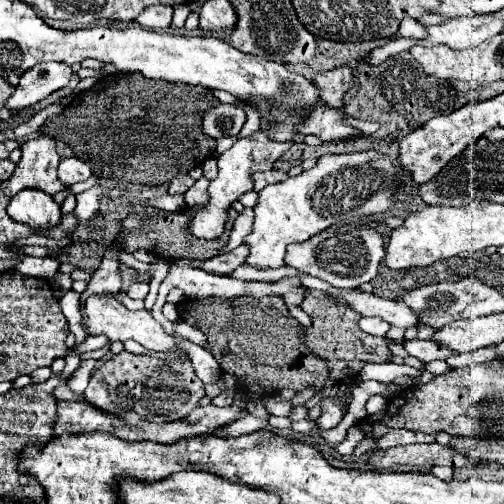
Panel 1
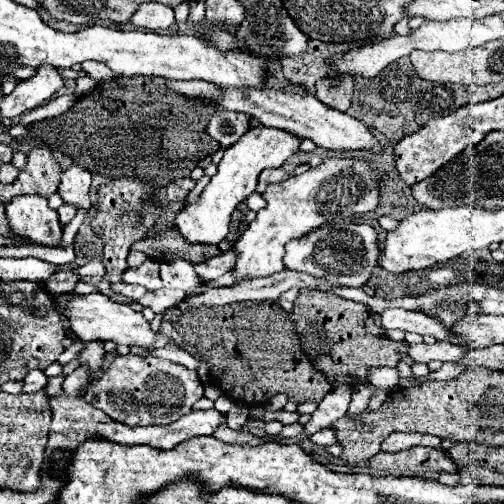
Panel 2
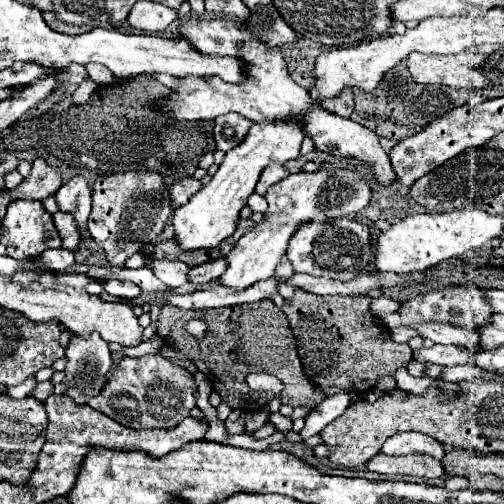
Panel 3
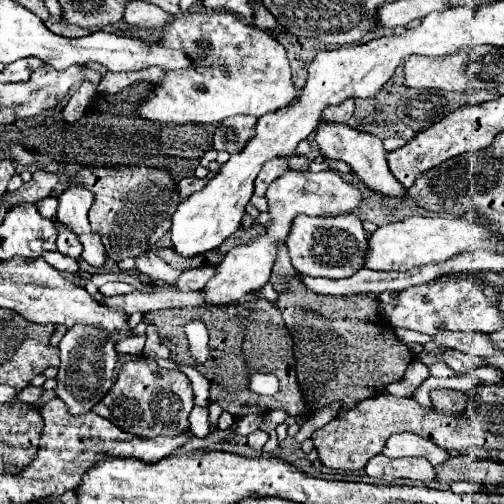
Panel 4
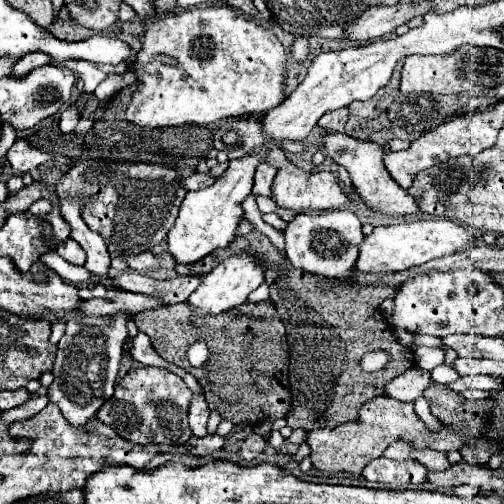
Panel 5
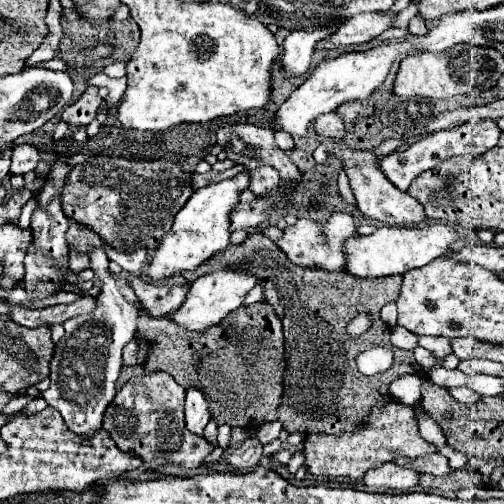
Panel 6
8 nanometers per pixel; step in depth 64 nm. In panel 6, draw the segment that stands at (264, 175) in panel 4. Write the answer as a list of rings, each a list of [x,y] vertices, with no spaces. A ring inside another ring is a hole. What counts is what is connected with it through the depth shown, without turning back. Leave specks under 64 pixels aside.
[[[258,166],[258,168],[254,168],[254,170],[250,172],[250,178],[252,178],[250,190],[252,190],[254,194],[258,194],[258,196],[264,194],[266,190],[276,188],[278,182],[280,182],[278,172],[276,172],[272,166]]]

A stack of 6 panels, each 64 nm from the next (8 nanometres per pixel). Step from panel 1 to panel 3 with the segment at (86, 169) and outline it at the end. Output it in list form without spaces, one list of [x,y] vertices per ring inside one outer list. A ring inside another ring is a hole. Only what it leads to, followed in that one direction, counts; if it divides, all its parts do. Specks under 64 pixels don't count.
[[[82,174],[72,176],[56,192],[56,202],[58,202],[58,208],[60,210],[74,214],[76,224],[88,236],[86,222],[88,222],[88,216],[90,216],[90,210],[92,210],[92,192],[90,192],[88,180]]]

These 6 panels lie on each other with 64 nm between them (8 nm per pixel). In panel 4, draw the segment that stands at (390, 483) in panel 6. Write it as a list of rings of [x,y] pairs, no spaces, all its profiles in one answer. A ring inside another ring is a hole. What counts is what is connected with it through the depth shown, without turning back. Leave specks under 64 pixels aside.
[[[378,454],[368,460],[366,474],[370,478],[410,478],[420,480],[424,484],[430,484],[436,480],[436,468],[426,458],[388,458],[384,454]]]

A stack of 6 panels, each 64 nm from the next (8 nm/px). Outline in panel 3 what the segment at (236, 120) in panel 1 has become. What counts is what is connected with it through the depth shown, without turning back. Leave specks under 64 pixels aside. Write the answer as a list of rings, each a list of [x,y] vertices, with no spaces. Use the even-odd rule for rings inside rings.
[[[224,114],[224,116],[214,118],[212,134],[214,134],[218,150],[228,152],[232,146],[236,146],[240,140],[244,140],[244,136],[248,134],[248,128],[252,124],[254,124],[252,120],[248,120],[246,116],[240,116],[240,114]]]

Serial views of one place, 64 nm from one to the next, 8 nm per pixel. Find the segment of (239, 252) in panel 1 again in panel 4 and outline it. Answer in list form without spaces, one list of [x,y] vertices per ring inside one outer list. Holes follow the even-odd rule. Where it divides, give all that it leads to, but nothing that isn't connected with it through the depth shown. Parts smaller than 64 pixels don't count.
[[[202,266],[202,268],[192,268],[182,272],[182,276],[178,278],[178,282],[174,286],[178,286],[180,290],[188,292],[188,290],[202,290],[204,284],[216,274],[214,266]]]

